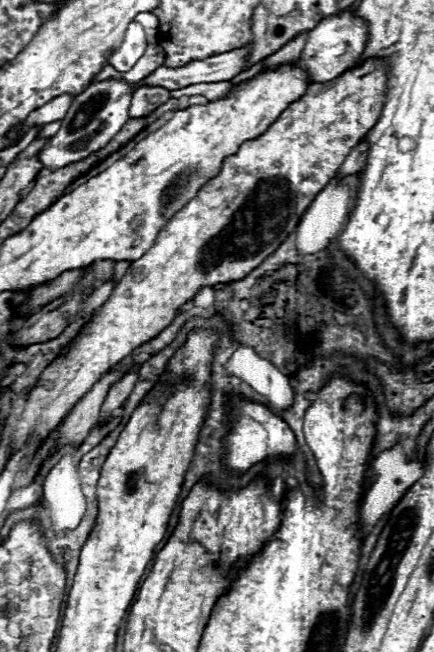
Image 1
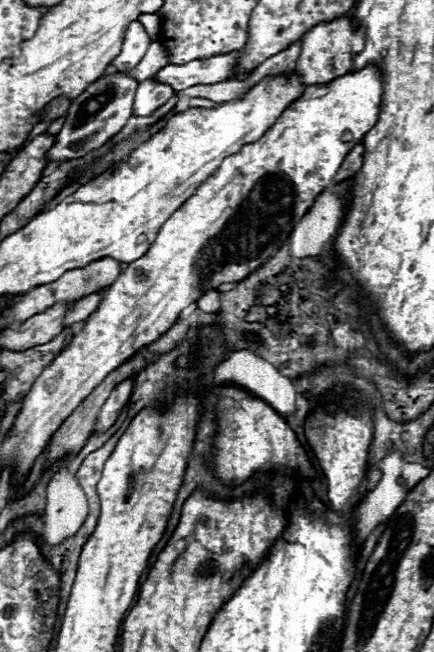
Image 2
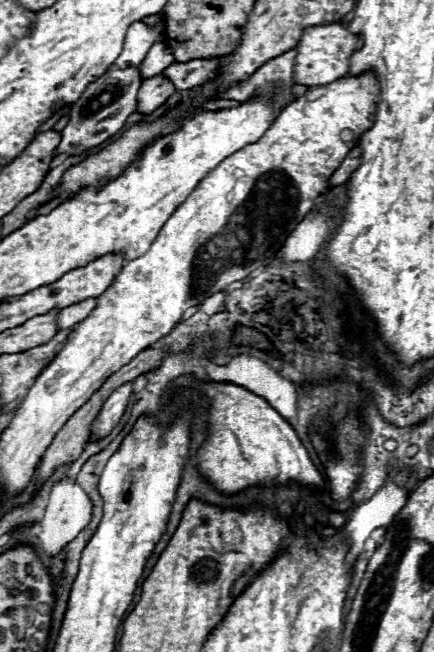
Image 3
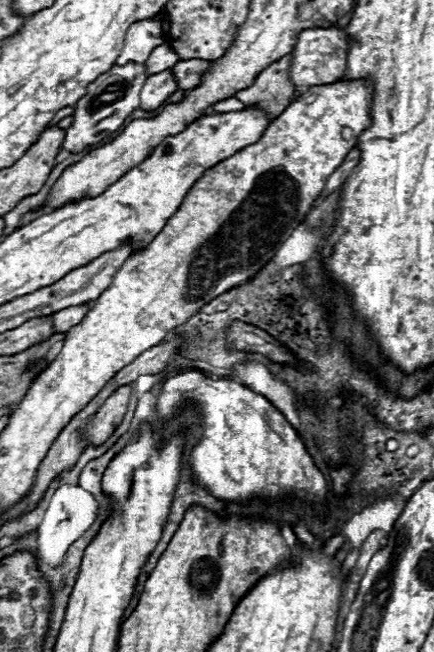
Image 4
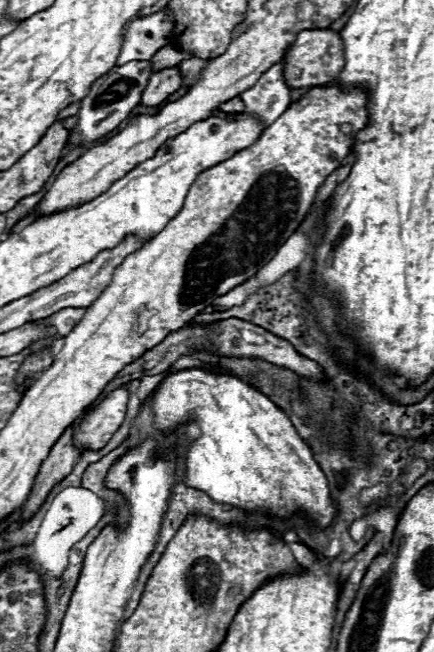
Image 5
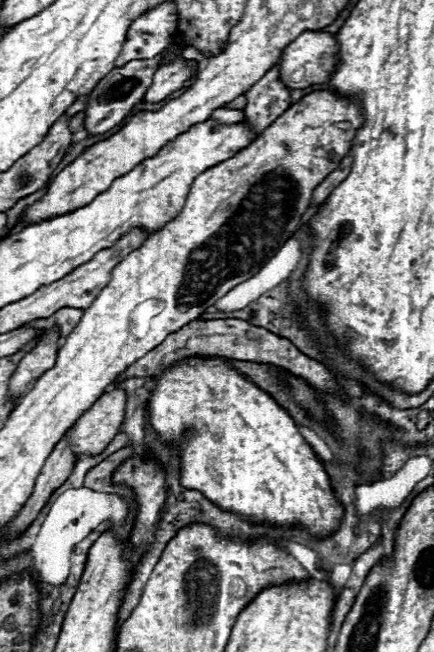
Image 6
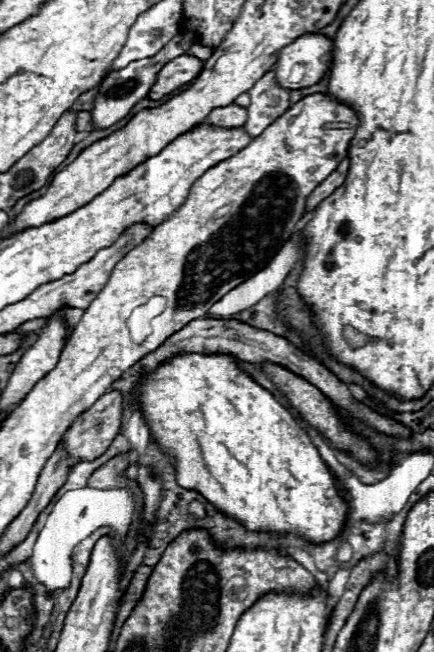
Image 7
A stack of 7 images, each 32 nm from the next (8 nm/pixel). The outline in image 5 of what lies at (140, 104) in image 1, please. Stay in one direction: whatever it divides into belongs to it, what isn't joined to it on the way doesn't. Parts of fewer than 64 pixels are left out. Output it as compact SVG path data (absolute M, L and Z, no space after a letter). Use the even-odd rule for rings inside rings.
M178 64L164 68L160 72L154 72L154 76L150 78L150 84L142 92L142 104L144 106L158 106L172 92L176 92L180 88L182 88L182 76L180 76Z

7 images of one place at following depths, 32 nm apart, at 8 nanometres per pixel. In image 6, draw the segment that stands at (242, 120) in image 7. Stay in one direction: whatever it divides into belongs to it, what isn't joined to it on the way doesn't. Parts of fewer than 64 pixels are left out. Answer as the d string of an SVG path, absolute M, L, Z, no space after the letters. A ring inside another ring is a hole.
M216 108L210 114L210 120L216 120L220 124L238 124L244 120L244 110L236 110L236 108Z

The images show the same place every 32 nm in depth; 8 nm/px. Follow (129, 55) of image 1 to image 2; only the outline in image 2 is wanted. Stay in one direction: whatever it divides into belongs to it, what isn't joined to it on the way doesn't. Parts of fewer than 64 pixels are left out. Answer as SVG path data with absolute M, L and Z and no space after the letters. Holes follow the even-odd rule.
M132 22L126 30L122 52L112 60L112 64L122 72L132 70L144 58L150 42L152 42L152 38L148 36L146 28L140 22Z

